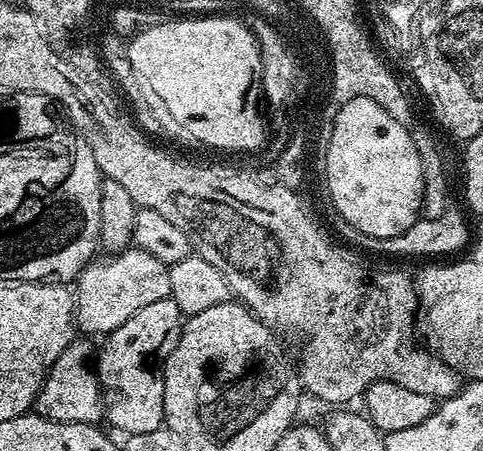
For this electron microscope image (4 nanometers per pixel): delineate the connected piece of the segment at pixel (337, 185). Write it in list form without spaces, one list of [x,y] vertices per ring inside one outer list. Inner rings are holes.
[[[366,97],[343,103],[335,116],[325,155],[332,212],[363,235],[391,239],[406,232],[422,216],[423,164],[408,133],[406,126]]]

